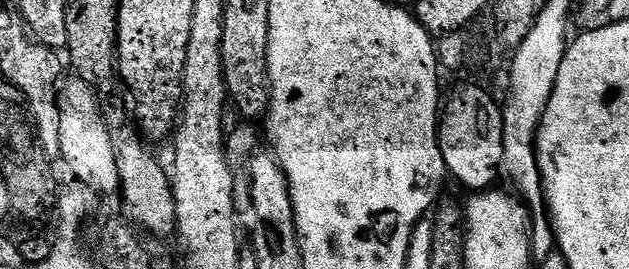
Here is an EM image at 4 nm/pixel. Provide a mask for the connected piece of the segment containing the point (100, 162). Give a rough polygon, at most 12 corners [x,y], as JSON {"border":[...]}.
{"border":[[59,88],[59,152],[96,195],[119,190],[95,89]]}

